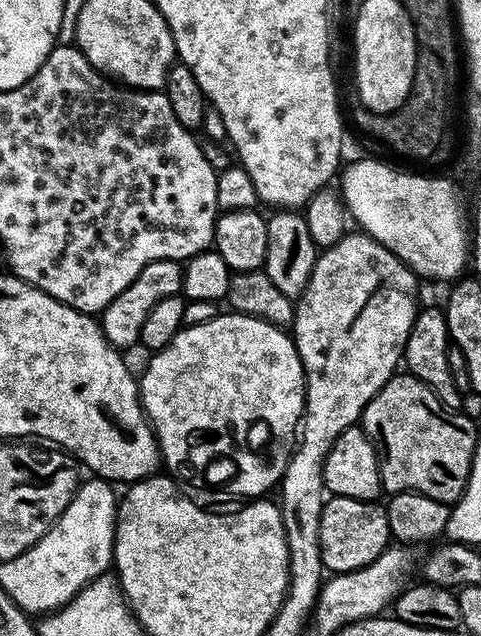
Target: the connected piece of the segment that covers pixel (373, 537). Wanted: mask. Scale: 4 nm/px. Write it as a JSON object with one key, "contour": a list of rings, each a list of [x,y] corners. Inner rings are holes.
{"contour":[[[338,495],[326,498],[319,521],[321,560],[326,572],[340,573],[369,567],[371,561],[380,557],[390,543],[389,522],[385,516],[384,506],[376,502],[364,503],[358,499]]]}

